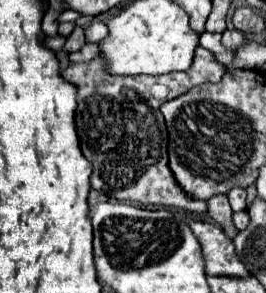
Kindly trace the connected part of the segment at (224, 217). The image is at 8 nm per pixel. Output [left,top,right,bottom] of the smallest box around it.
[207,195,237,239]

